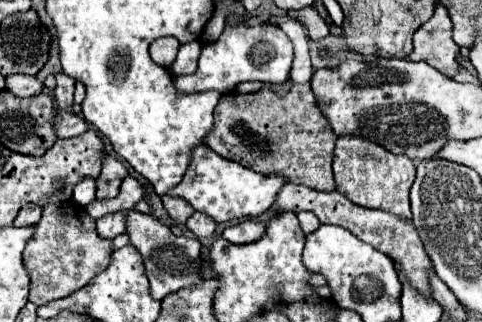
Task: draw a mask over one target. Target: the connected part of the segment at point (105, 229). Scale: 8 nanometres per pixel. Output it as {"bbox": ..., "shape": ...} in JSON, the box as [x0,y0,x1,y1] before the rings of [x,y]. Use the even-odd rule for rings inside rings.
{"bbox":[96,212,126,238],"shape":[[[126,212],[106,214],[96,222],[96,230],[102,238],[116,238],[118,234],[126,232]]]}

